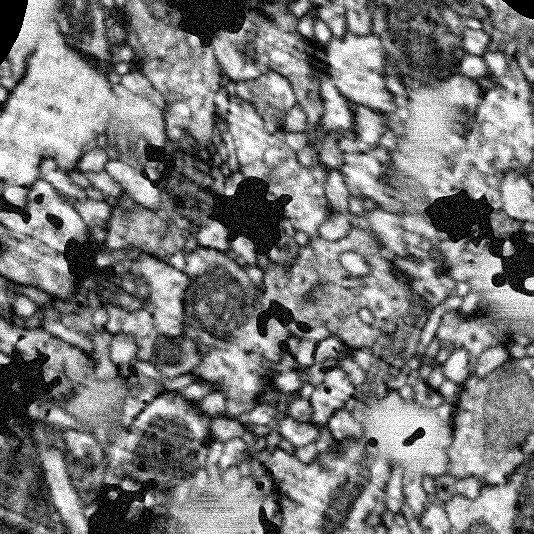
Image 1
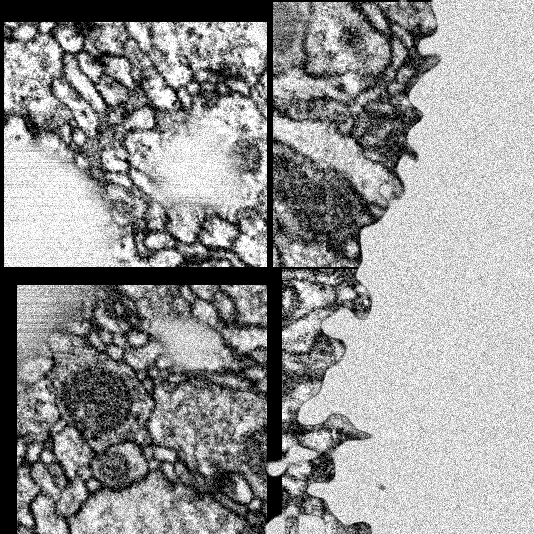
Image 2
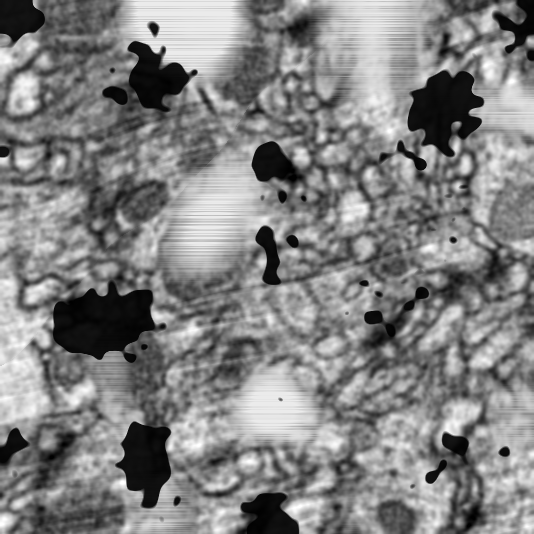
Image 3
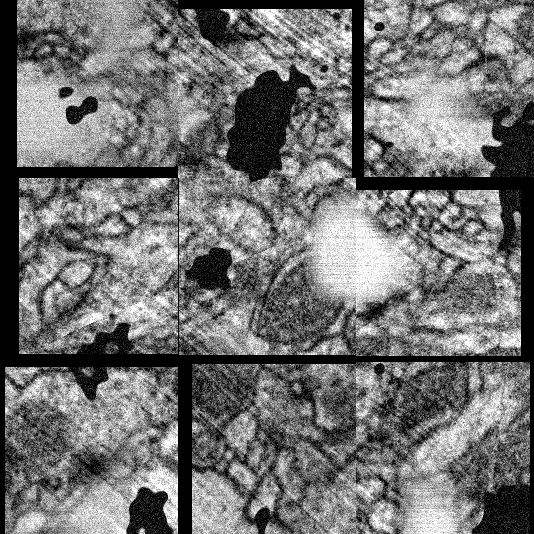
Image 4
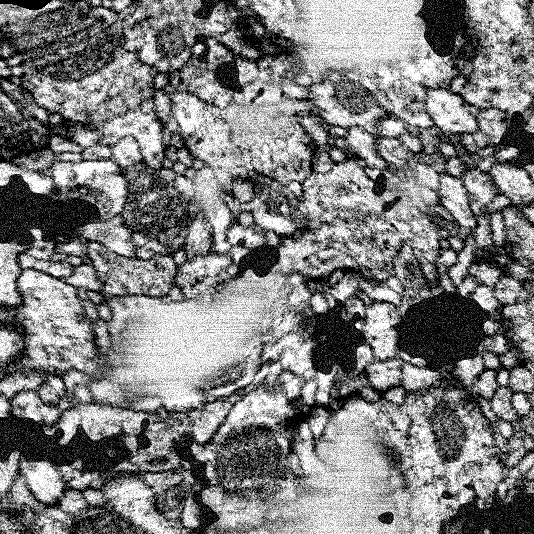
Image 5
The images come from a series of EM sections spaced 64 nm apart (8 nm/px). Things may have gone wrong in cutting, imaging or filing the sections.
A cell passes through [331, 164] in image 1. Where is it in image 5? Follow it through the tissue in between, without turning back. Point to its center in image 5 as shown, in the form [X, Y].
[290, 89]

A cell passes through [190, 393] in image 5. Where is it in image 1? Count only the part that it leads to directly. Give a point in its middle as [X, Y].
[121, 348]

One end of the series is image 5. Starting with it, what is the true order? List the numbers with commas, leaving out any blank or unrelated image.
5, 1, 3, 4, 2

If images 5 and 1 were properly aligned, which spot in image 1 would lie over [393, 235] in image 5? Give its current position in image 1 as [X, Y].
[392, 319]

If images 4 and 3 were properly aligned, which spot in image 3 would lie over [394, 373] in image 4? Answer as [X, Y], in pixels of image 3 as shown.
[166, 134]

